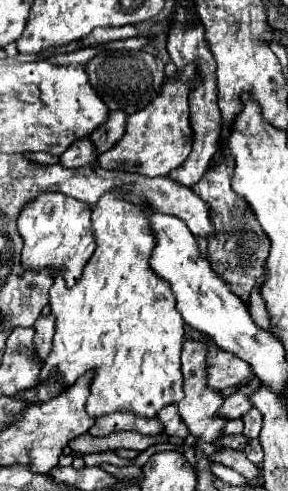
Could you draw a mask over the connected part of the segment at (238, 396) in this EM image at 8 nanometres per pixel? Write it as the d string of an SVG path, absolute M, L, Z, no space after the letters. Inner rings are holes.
M253 379L247 387L241 387L237 393L227 397L223 401L223 405L219 407L219 417L225 421L231 421L231 419L239 419L243 413L247 413L251 409L249 391L253 391L253 387L257 387L257 383L259 383L259 379Z

